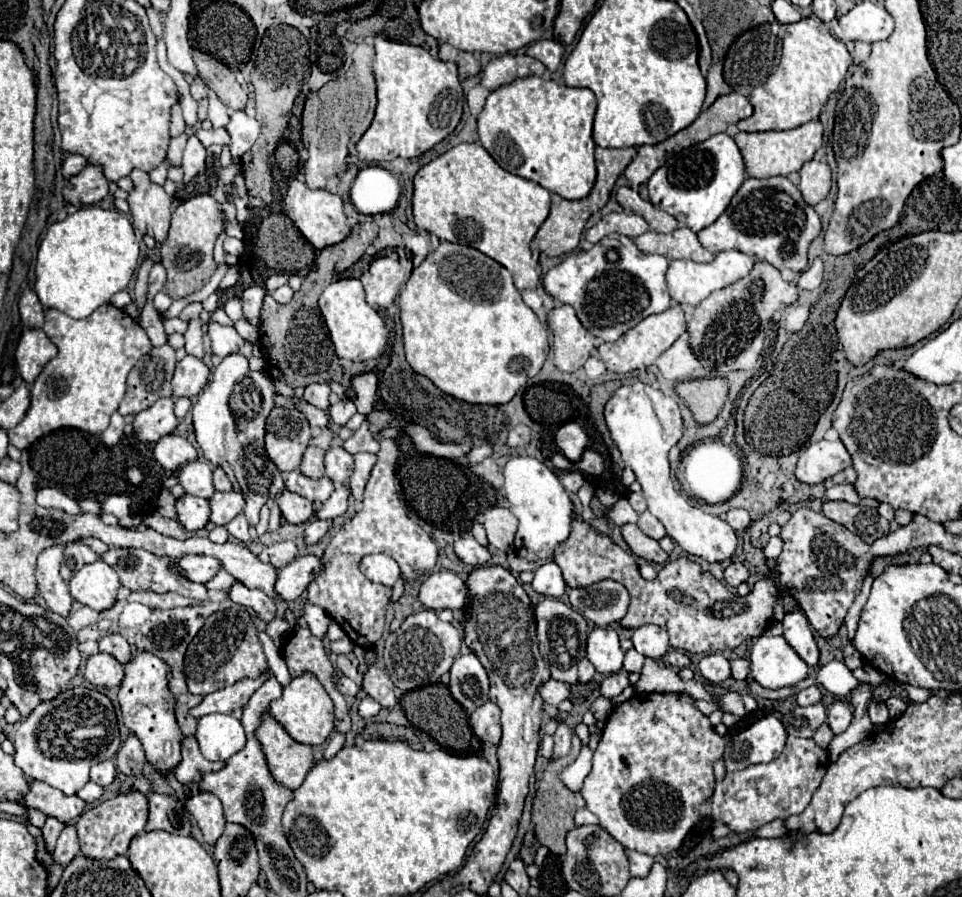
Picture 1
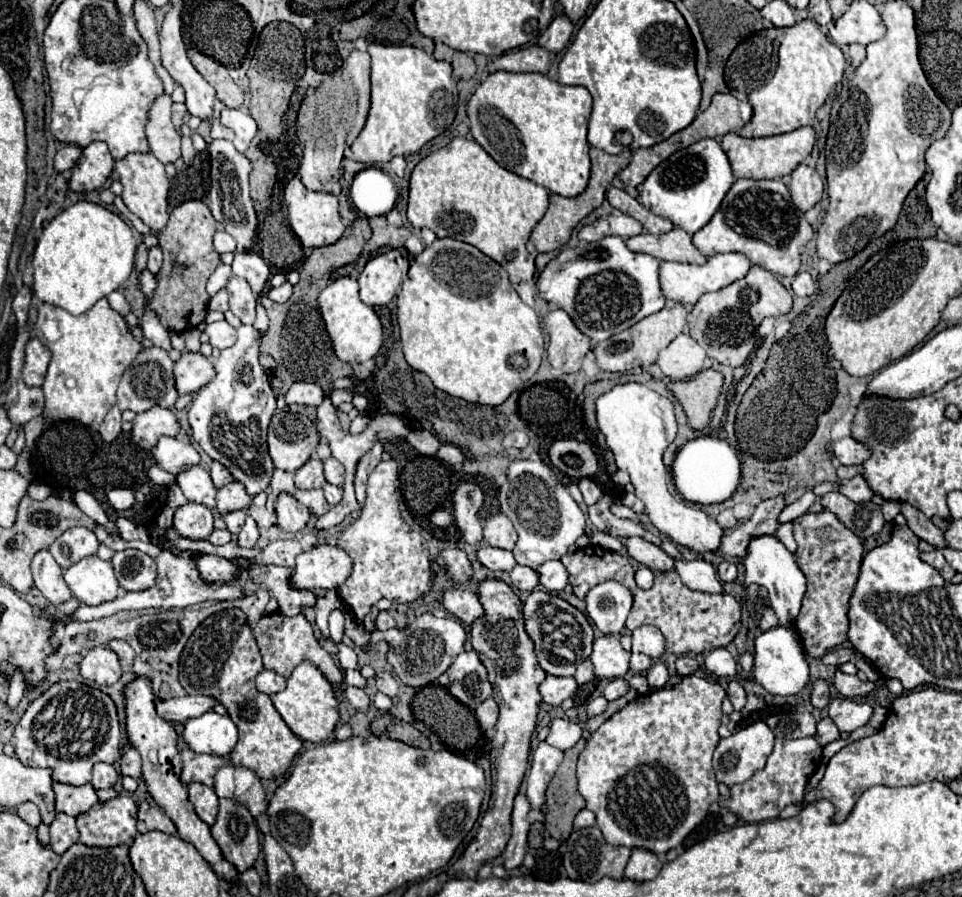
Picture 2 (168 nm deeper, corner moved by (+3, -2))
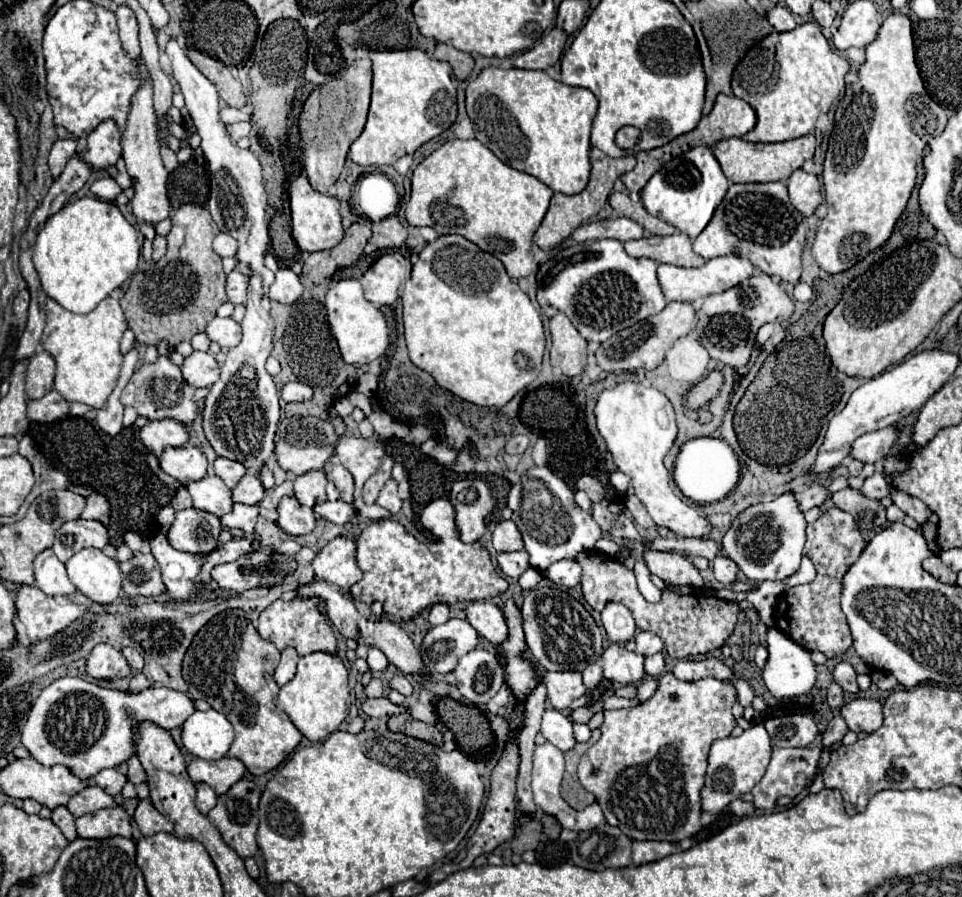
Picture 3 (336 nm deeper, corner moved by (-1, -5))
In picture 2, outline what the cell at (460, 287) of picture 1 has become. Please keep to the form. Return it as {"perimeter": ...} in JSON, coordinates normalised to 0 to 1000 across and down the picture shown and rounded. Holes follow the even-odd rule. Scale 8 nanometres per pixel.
{"perimeter":[[[471,265],[452,268],[431,285],[413,330],[413,359],[423,406],[444,417],[456,435],[492,450],[523,450],[558,415],[567,390],[560,355],[533,323],[523,297],[494,274]]]}

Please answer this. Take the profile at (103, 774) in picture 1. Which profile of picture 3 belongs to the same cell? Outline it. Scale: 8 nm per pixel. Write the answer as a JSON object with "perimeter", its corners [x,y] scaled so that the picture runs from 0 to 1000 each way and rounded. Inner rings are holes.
{"perimeter":[[[107,857],[107,860],[103,860],[103,862],[99,864],[99,873],[101,873],[107,882],[111,882],[113,886],[120,889],[120,886],[126,884],[128,875],[132,873],[132,866],[126,864],[122,857]]]}

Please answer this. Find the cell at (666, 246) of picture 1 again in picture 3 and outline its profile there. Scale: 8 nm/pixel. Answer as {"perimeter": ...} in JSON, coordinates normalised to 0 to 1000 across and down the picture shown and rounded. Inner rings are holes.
{"perimeter":[[[700,260],[695,264],[668,264],[662,269],[652,269],[650,280],[654,287],[673,287],[683,293],[695,293],[706,298],[729,298],[733,293],[720,275],[712,260]]]}

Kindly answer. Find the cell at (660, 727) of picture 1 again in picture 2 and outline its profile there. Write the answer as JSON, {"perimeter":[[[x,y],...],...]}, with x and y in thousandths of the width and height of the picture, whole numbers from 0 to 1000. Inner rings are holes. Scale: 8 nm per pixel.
{"perimeter":[[[712,754],[702,767],[695,769],[685,769],[685,771],[677,771],[677,774],[668,774],[662,776],[658,783],[654,783],[650,789],[646,789],[643,794],[639,794],[633,803],[629,803],[612,823],[608,836],[602,843],[600,849],[600,870],[602,870],[602,885],[608,890],[610,894],[610,903],[614,903],[621,910],[621,921],[627,928],[629,936],[635,943],[652,943],[652,945],[668,945],[675,948],[683,954],[689,954],[691,950],[695,950],[698,945],[704,945],[710,934],[735,910],[737,899],[747,890],[747,881],[745,881],[745,870],[743,870],[743,861],[741,861],[741,838],[747,829],[747,818],[745,812],[749,809],[749,783],[754,778],[754,769],[749,767],[749,763],[745,760],[737,760],[729,754]]]}

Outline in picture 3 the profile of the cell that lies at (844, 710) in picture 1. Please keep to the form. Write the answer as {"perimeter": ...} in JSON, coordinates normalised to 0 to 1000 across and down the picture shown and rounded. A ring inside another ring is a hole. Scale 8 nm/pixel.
{"perimeter":[[[887,779],[874,788],[874,799],[889,817],[907,817],[918,806],[916,784],[910,779]]]}

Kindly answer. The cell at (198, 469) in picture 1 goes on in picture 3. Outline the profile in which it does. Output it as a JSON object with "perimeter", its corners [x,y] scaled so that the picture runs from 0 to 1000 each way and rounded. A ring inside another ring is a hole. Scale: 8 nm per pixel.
{"perimeter":[[[215,530],[209,536],[196,538],[194,545],[201,554],[203,567],[221,572],[226,576],[232,576],[242,567],[240,545],[226,530]]]}

